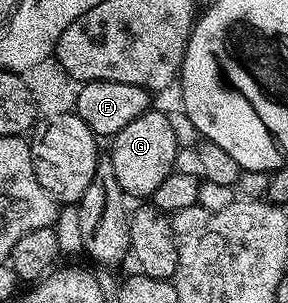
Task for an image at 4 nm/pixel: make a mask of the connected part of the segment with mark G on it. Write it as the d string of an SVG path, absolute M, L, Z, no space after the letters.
M156 107L138 115L134 123L126 123L126 127L122 127L122 131L118 131L116 136L111 138L110 145L112 145L110 156L114 167L114 179L129 198L151 198L152 193L158 191L162 179L166 179L177 168L178 148L168 113L164 111L159 113Z

